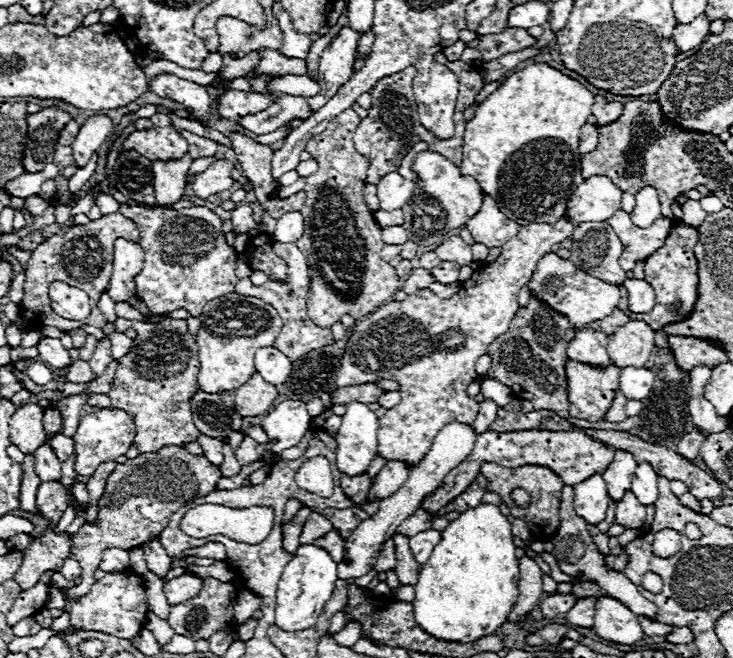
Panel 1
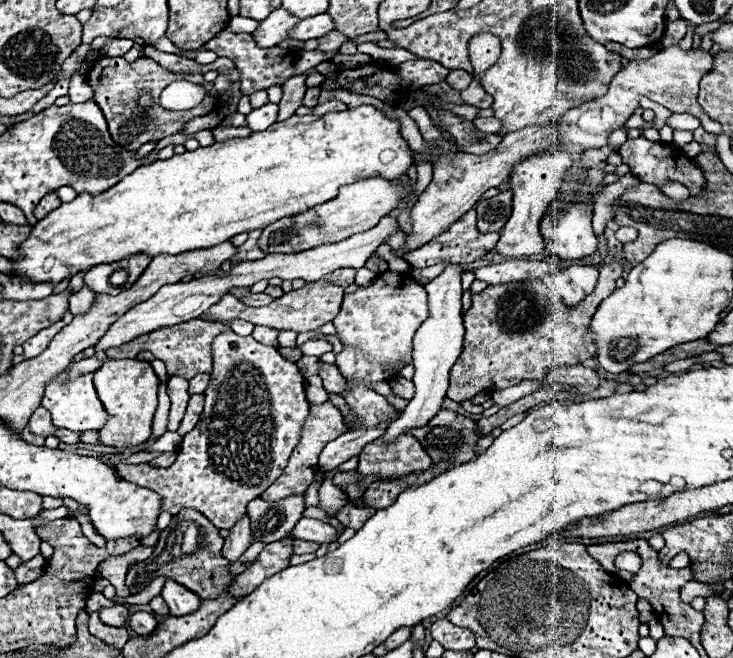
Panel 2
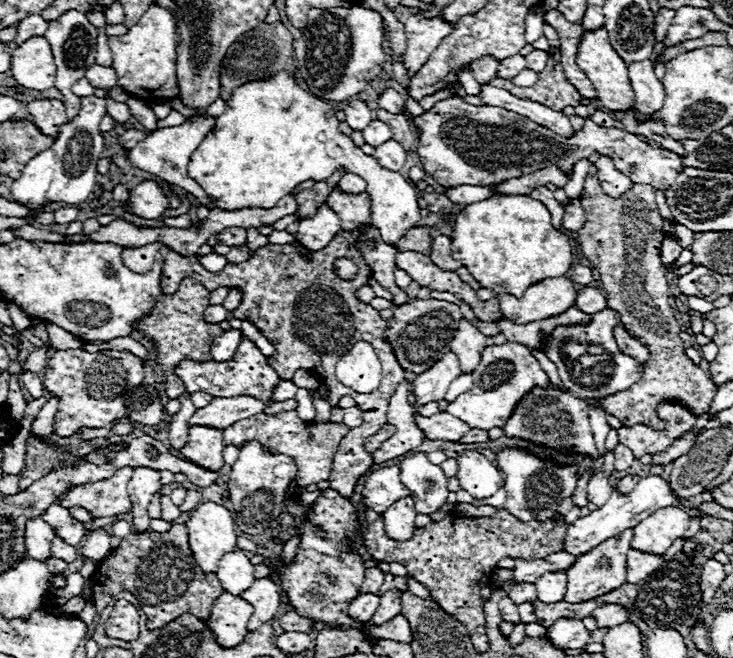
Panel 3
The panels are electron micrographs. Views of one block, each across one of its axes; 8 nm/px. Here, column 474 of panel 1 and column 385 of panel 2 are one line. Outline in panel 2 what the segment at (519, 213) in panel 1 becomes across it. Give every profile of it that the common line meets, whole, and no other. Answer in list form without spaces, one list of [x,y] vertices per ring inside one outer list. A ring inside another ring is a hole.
[[[358,106],[342,112],[328,112],[324,116],[294,114],[262,132],[252,132],[248,138],[214,142],[212,146],[194,152],[174,154],[168,160],[140,166],[98,196],[88,192],[78,194],[72,202],[64,202],[32,226],[28,240],[20,244],[20,258],[10,260],[12,270],[6,276],[18,278],[20,282],[50,282],[56,286],[66,278],[92,270],[92,266],[120,262],[132,254],[182,254],[184,250],[216,246],[236,234],[262,230],[280,218],[328,202],[336,198],[338,188],[348,182],[372,176],[398,180],[410,166],[412,150],[400,134],[400,122],[390,120],[374,106]]]

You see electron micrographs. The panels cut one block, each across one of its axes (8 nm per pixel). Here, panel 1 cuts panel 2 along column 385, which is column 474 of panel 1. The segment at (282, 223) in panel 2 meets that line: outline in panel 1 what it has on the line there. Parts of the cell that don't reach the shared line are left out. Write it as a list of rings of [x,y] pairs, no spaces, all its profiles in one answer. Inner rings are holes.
[[[428,150],[420,152],[414,158],[412,168],[420,176],[420,182],[416,182],[418,186],[416,194],[420,196],[420,200],[410,200],[408,204],[402,206],[402,212],[404,212],[402,228],[406,230],[408,238],[418,246],[440,244],[444,242],[450,230],[464,226],[472,216],[480,212],[484,202],[484,192],[474,178],[462,176],[460,168],[452,164],[448,158],[444,158],[442,154],[428,152]]]

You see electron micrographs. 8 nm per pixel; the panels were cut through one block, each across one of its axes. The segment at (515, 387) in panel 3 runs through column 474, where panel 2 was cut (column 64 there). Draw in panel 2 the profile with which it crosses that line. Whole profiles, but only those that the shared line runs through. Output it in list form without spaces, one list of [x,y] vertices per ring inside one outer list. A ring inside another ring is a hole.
[[[84,352],[76,354],[74,360],[70,362],[70,366],[66,366],[66,370],[62,370],[62,374],[58,374],[44,390],[44,398],[42,398],[40,406],[44,406],[52,414],[52,424],[56,428],[66,428],[66,430],[72,430],[72,432],[100,430],[100,426],[104,426],[104,422],[108,418],[108,414],[104,412],[104,406],[100,404],[100,400],[96,396],[96,390],[94,390],[94,384],[92,384],[92,372],[80,374],[74,380],[68,378],[68,370],[74,366],[74,362],[80,362],[84,358],[86,358]]]

